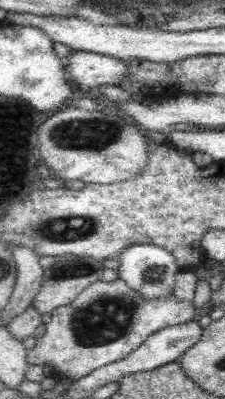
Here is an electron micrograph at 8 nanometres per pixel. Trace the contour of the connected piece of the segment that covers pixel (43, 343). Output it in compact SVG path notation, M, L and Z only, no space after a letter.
M118 277L111 282L96 280L77 298L64 306L57 307L51 311L50 321L47 323L45 333L35 339L35 345L27 349L27 363L42 367L50 365L58 371L59 377L78 381L99 367L107 366L127 358L137 347L148 339L149 335L160 331L165 327L172 327L190 321L192 317L199 319L200 315L192 307L192 302L178 301L176 296L168 295L168 298L148 299L140 294L138 290L132 290L122 278Z

